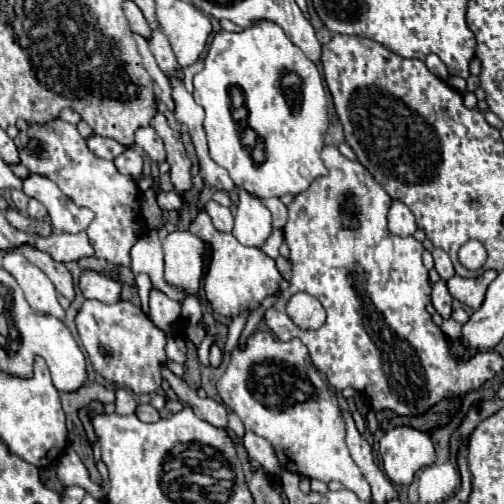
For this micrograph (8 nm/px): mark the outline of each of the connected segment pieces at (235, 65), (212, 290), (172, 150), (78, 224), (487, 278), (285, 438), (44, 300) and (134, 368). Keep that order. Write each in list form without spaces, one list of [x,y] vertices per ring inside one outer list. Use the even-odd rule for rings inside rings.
[[[260,21],[244,29],[242,33],[220,31],[212,39],[212,47],[204,59],[204,69],[194,77],[194,99],[204,107],[206,119],[204,129],[208,135],[210,157],[228,171],[236,187],[246,189],[256,197],[282,197],[286,193],[302,193],[310,187],[310,183],[318,177],[328,175],[320,159],[320,151],[324,147],[324,133],[328,129],[328,111],[326,111],[326,91],[322,85],[320,69],[286,37],[286,33],[272,21]],[[286,73],[294,73],[300,79],[300,89],[288,89],[282,85]],[[230,87],[238,87],[244,93],[244,105],[248,109],[246,125],[256,131],[256,135],[264,141],[264,163],[254,163],[248,149],[240,139],[240,125],[232,119],[232,101]]]
[[[200,211],[198,217],[192,221],[190,231],[200,237],[202,241],[212,243],[212,259],[210,269],[204,279],[206,297],[212,309],[224,317],[236,317],[240,311],[254,311],[264,297],[278,293],[278,285],[282,281],[274,259],[270,259],[262,249],[244,247],[232,233],[220,233],[214,229],[206,211]]]
[[[156,113],[156,117],[152,119],[152,127],[156,129],[156,133],[164,139],[164,145],[166,145],[166,153],[168,153],[168,163],[170,163],[170,175],[172,175],[172,183],[174,183],[174,189],[176,193],[184,195],[186,191],[192,189],[192,177],[190,177],[190,159],[184,151],[184,145],[180,139],[176,139],[176,133],[168,127],[166,123],[166,117],[164,113]]]
[[[30,175],[24,181],[24,193],[32,199],[38,199],[50,215],[52,227],[64,233],[80,233],[86,231],[86,225],[92,221],[92,211],[78,207],[70,197],[66,197],[58,185],[42,175]]]
[[[484,271],[480,277],[476,279],[464,279],[464,277],[458,277],[454,275],[450,281],[448,281],[448,289],[450,289],[450,295],[454,299],[458,299],[460,303],[472,307],[472,309],[478,309],[484,301],[484,293],[490,285],[490,281],[496,279],[496,271]]]
[[[256,331],[256,333],[252,333],[252,335],[246,339],[246,345],[244,345],[242,349],[236,347],[236,349],[232,351],[228,369],[224,371],[224,375],[220,377],[220,381],[218,381],[216,387],[218,387],[218,395],[222,397],[224,405],[226,405],[228,409],[232,409],[232,411],[242,419],[242,423],[246,425],[246,431],[252,431],[252,433],[264,437],[264,439],[274,447],[276,457],[278,457],[278,461],[280,461],[280,465],[282,465],[284,469],[288,469],[290,473],[298,473],[298,475],[308,477],[308,479],[320,479],[320,481],[326,481],[326,483],[328,483],[328,481],[340,481],[346,489],[354,491],[362,501],[370,501],[370,485],[368,485],[368,481],[364,479],[364,475],[360,473],[360,469],[356,467],[356,463],[352,461],[352,457],[350,457],[350,453],[348,453],[348,447],[346,447],[346,441],[344,441],[344,437],[346,437],[346,433],[344,433],[344,417],[342,417],[342,413],[340,413],[338,399],[336,399],[334,391],[328,389],[328,385],[324,383],[324,379],[320,377],[320,373],[316,371],[316,367],[312,365],[310,357],[308,357],[308,349],[306,349],[306,345],[304,345],[300,339],[278,341],[270,331]]]
[[[22,253],[4,255],[2,267],[18,281],[26,295],[26,301],[34,311],[64,319],[64,309],[58,303],[58,295],[52,281],[36,265],[26,261]]]
[[[84,301],[80,313],[76,315],[76,327],[82,339],[82,345],[92,361],[96,373],[106,381],[134,391],[134,395],[150,395],[160,391],[160,363],[166,361],[164,345],[166,337],[152,321],[130,301],[118,301],[106,305],[100,301]]]

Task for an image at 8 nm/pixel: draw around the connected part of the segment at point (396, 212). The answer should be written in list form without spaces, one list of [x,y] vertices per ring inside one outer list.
[[[402,201],[392,203],[392,207],[388,211],[388,229],[390,229],[390,233],[400,235],[400,237],[414,235],[414,231],[416,231],[414,215]]]

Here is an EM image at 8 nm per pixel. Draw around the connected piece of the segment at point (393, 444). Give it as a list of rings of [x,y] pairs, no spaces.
[[[410,427],[386,431],[380,439],[380,457],[386,475],[396,485],[410,485],[418,469],[436,461],[430,437]]]

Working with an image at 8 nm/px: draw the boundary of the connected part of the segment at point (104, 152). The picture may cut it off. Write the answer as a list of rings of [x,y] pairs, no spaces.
[[[100,135],[90,137],[88,139],[88,147],[90,147],[92,153],[96,153],[98,157],[104,157],[104,159],[114,159],[114,157],[118,157],[126,149],[118,141],[108,139],[108,137],[100,137]]]

